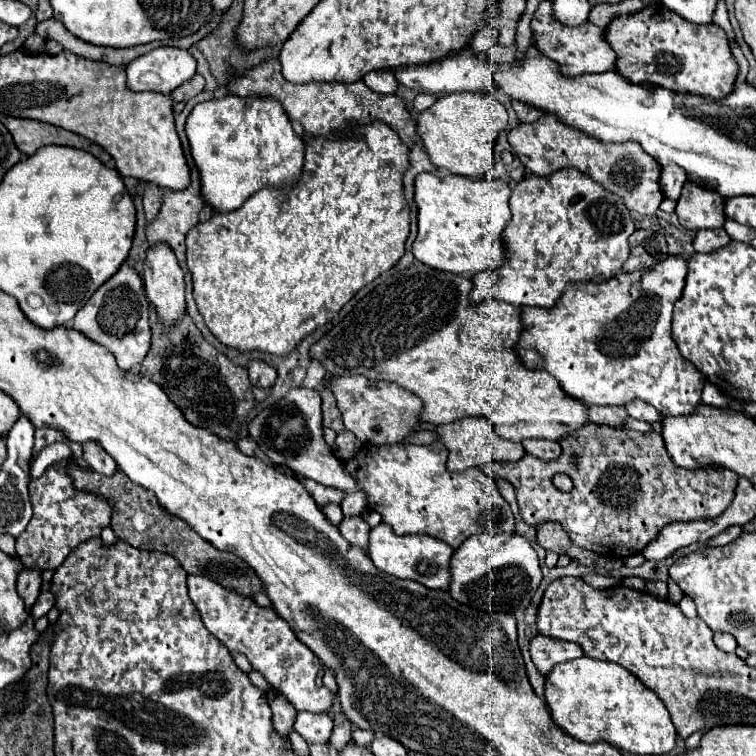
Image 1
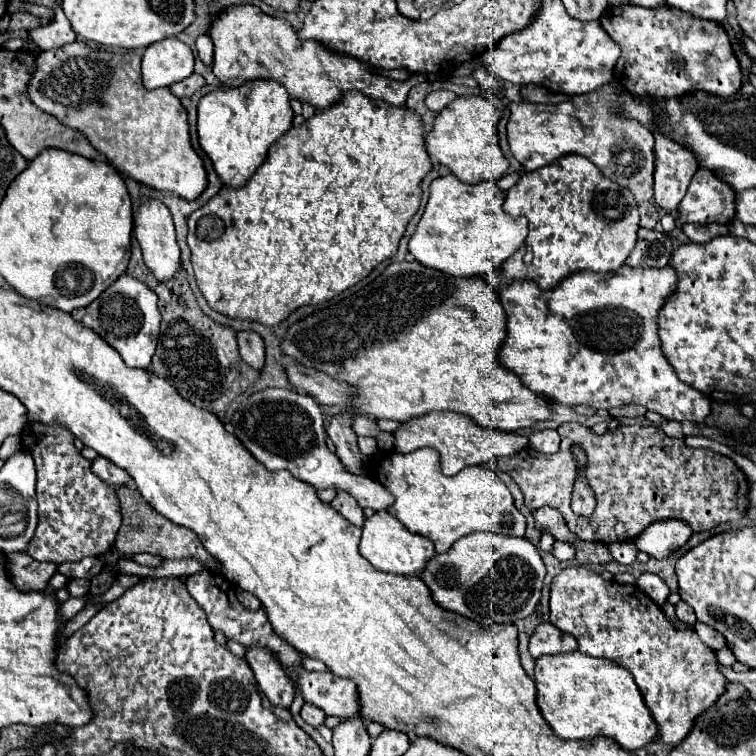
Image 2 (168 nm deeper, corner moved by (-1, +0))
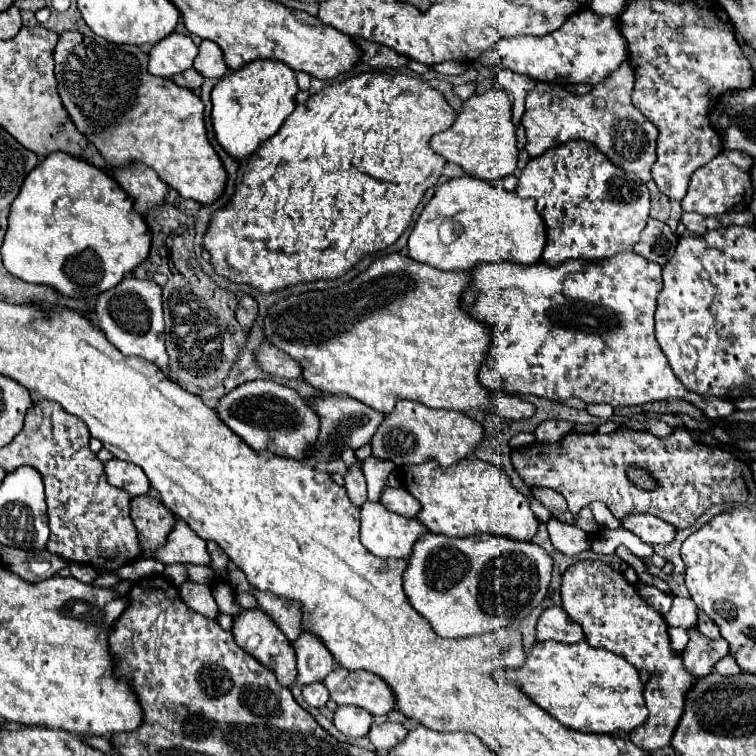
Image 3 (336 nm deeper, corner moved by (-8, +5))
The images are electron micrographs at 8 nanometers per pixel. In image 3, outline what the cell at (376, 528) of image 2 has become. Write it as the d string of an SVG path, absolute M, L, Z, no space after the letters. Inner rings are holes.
M365 502L361 506L361 544L379 558L403 558L407 560L411 556L411 550L415 542L427 534L427 528L417 518L399 516L395 512L389 512L379 502Z

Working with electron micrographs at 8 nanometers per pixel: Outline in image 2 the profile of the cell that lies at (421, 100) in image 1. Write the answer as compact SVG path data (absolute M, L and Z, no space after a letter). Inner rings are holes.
M432 91L428 97L426 97L426 105L428 109L432 111L442 111L450 101L456 99L456 93L454 91Z

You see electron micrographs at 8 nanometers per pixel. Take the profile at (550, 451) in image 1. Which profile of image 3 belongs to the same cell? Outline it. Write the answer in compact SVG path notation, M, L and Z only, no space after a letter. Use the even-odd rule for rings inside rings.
M545 420L537 426L535 436L539 442L547 442L547 444L555 444L559 442L567 432L573 430L573 424L565 422L565 420Z

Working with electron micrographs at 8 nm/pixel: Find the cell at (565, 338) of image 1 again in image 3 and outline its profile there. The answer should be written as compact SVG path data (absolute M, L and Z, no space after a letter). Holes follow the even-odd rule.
M623 252L597 264L567 260L559 268L549 268L547 264L523 266L515 262L479 264L471 272L473 282L463 294L463 308L473 318L487 322L495 336L491 354L479 372L479 382L499 394L535 394L549 400L581 398L587 404L605 402L613 408L681 398L703 410L709 418L729 416L735 410L733 402L689 392L673 374L655 340L653 314L663 284L661 272L659 264L651 264L635 252Z

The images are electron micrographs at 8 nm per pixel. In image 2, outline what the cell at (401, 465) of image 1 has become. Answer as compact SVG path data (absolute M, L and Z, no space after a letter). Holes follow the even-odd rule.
M422 447L406 455L388 455L376 463L376 479L396 497L396 503L388 509L398 517L412 533L432 539L436 553L448 551L460 537L474 531L492 531L502 535L524 537L526 519L514 507L508 487L484 465L466 467L454 477L442 475L438 451Z

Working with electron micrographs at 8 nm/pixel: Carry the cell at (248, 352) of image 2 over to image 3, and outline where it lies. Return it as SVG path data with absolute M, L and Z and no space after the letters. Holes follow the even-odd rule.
M245 296L239 300L239 306L237 306L237 320L239 324L245 328L245 332L249 332L257 320L257 304Z

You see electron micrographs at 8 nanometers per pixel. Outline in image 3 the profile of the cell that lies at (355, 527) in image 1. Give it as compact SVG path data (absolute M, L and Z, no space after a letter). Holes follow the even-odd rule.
M355 460L355 464L347 466L343 480L345 480L345 490L347 490L349 500L355 506L363 506L367 502L367 484L365 484L365 476L363 476L363 462Z

